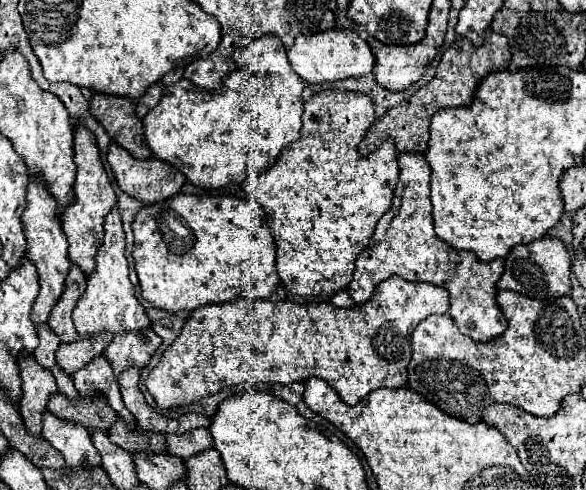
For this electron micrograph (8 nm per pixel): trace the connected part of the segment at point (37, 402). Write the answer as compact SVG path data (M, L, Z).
M34 357L20 359L20 377L22 377L22 401L20 413L26 425L26 431L34 437L40 435L40 419L48 411L48 399L56 393L56 379L48 369L42 369Z

